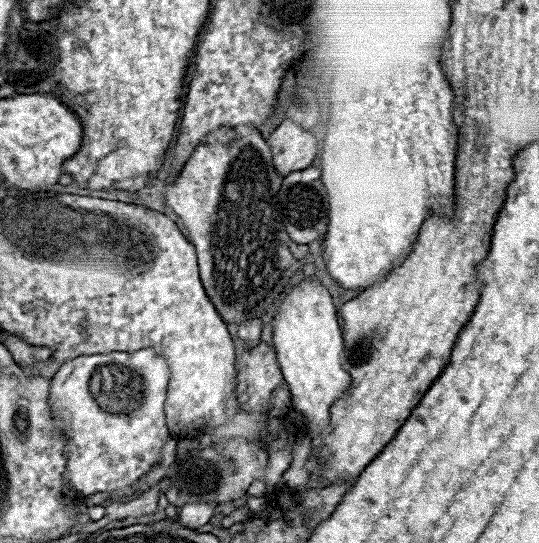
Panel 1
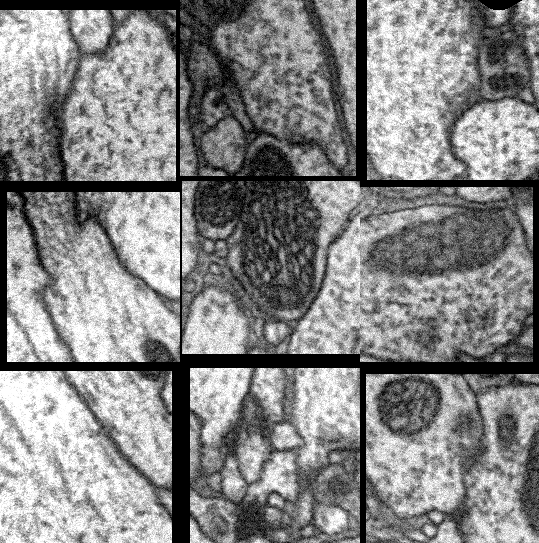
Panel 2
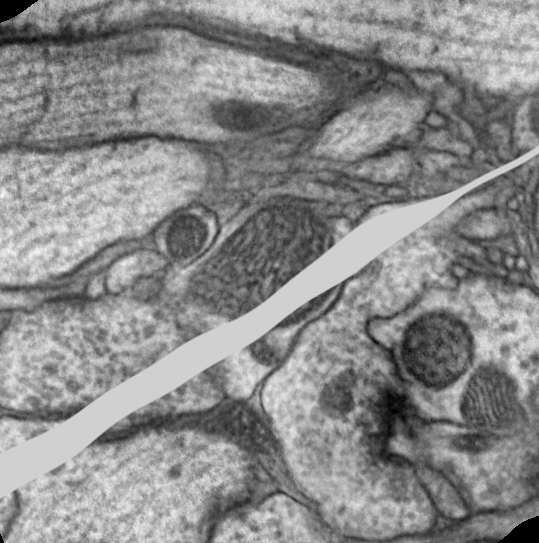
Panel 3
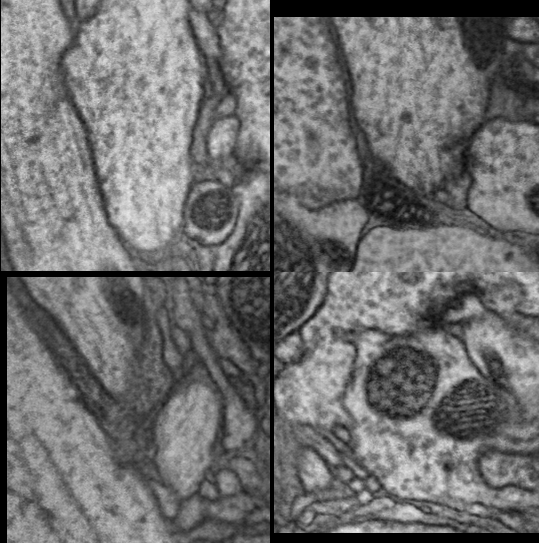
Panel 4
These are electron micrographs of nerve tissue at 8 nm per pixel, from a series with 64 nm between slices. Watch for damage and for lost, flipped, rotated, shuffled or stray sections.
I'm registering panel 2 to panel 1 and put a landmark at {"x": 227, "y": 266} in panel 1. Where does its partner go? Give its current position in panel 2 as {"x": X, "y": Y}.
{"x": 297, "y": 262}

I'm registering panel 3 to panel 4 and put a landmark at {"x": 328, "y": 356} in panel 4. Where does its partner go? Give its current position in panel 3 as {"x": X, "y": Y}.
{"x": 383, "y": 292}

